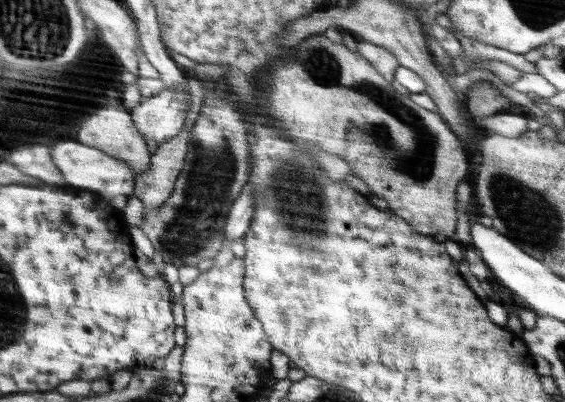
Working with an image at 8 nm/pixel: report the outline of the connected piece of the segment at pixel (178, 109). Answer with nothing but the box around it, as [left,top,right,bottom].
[131,87,191,145]

